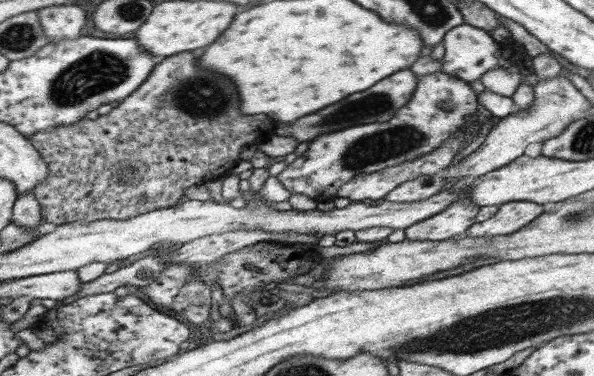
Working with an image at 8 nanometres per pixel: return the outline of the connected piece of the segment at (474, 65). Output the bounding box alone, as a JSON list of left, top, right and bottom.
[440,24,517,82]

